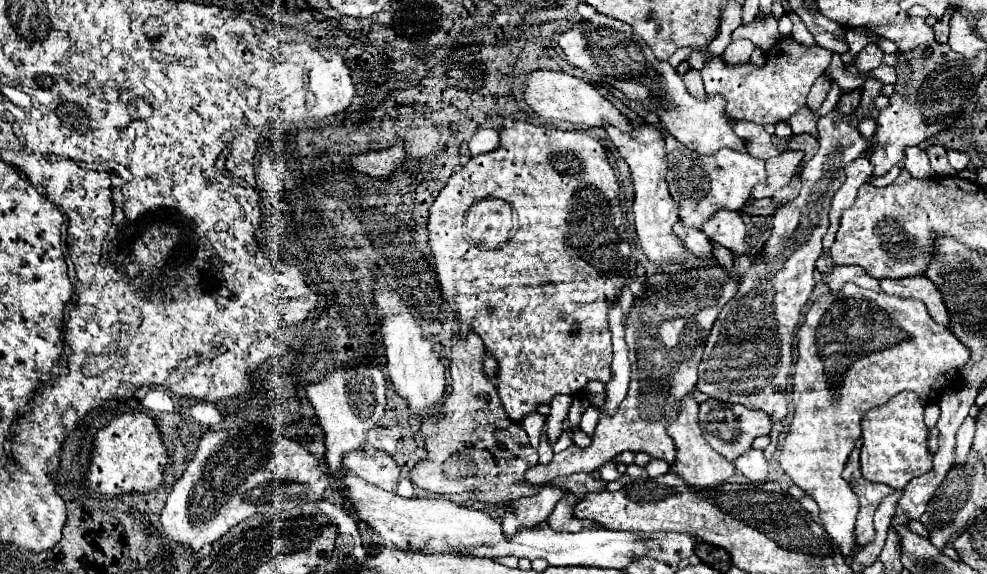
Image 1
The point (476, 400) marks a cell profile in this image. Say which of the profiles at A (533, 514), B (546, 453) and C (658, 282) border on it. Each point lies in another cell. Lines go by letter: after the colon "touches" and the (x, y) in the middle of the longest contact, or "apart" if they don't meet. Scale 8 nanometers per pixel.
A: touches (521, 496)
B: touches (537, 456)
C: touches (526, 479)

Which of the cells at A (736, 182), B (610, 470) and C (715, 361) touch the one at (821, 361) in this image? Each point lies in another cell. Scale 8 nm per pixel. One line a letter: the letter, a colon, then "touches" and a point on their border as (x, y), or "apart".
A: apart
B: apart
C: touches (793, 346)

